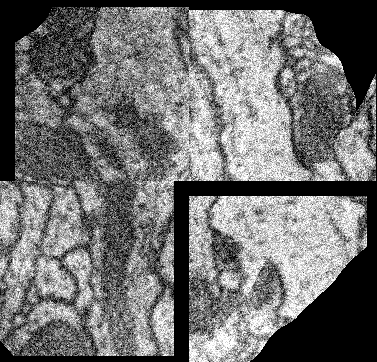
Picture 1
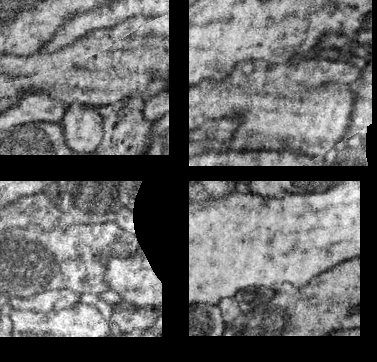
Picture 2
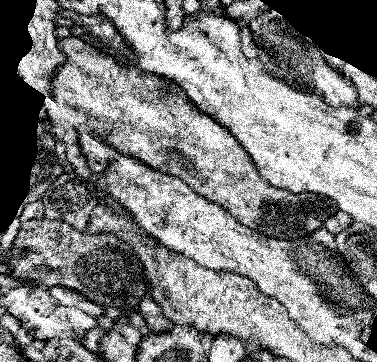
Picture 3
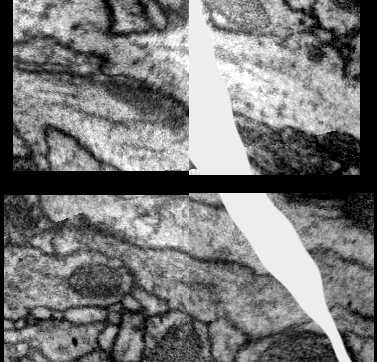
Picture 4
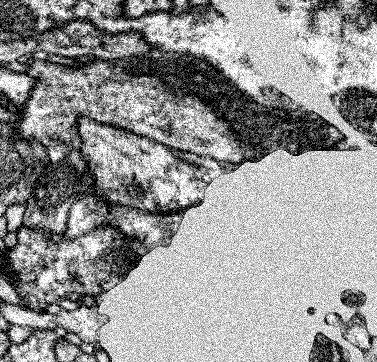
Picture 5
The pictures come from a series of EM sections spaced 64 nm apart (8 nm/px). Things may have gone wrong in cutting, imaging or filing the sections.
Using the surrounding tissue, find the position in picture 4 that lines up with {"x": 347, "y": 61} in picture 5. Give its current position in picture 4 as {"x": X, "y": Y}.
{"x": 298, "y": 103}

